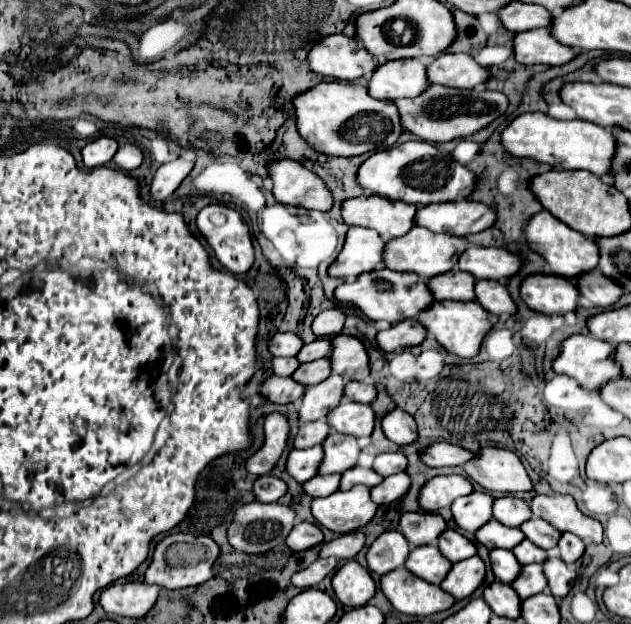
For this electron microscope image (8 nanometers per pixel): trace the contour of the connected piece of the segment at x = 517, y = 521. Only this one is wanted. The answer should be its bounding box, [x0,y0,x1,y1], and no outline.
[492,496,532,526]

